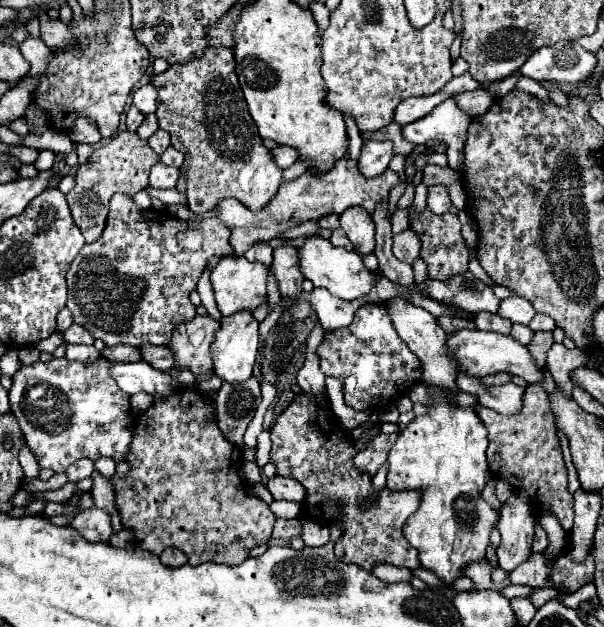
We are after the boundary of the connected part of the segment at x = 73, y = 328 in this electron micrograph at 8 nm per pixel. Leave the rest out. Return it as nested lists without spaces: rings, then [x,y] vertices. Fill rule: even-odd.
[[[71,324],[67,328],[67,332],[63,334],[63,338],[65,338],[67,344],[93,344],[95,342],[93,336],[79,324]]]

